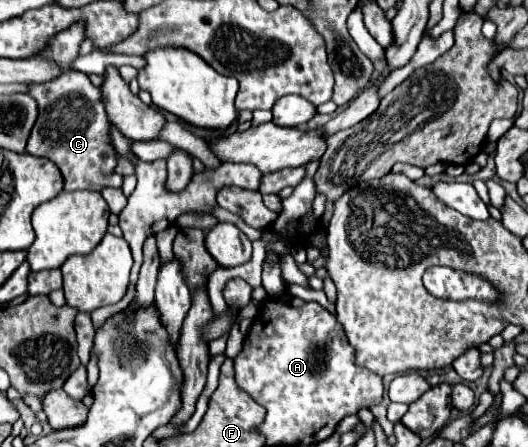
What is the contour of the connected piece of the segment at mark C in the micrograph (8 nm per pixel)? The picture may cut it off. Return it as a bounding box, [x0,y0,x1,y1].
[27,28,123,190]

